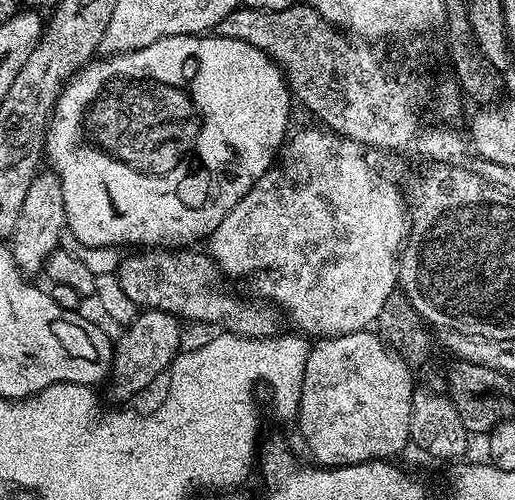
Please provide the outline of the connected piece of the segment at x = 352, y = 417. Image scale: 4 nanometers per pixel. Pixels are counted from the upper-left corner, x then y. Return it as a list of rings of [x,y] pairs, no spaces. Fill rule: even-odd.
[[[370,329],[352,334],[320,338],[312,345],[305,368],[301,400],[299,401],[299,434],[307,450],[323,468],[356,466],[362,462],[391,460],[411,442],[411,405],[417,382],[411,379],[413,370],[405,360]]]

